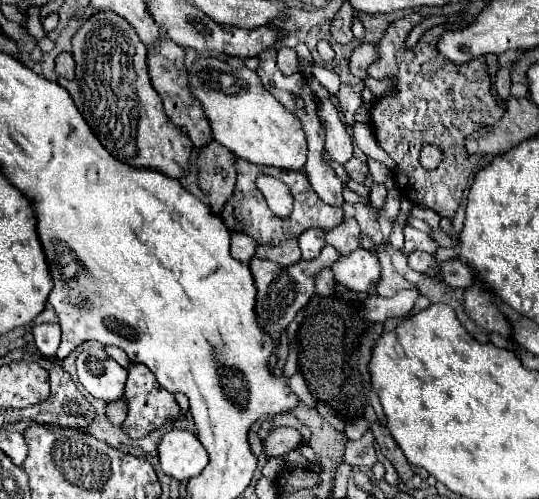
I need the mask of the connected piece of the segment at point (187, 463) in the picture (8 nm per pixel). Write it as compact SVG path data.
M172 429L158 445L160 467L166 475L178 481L186 481L208 465L208 453L190 431Z

